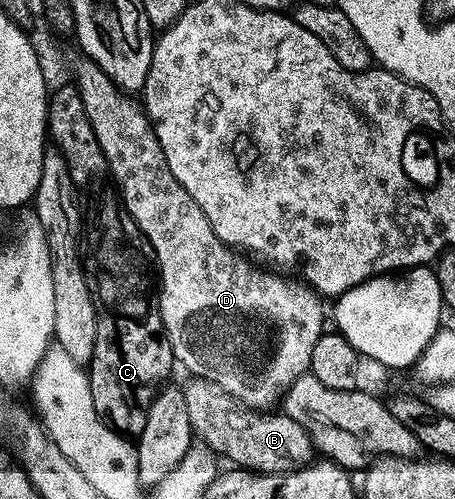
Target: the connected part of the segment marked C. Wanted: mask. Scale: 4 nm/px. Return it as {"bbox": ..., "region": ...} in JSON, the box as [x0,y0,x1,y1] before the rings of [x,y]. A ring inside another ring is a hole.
{"bbox":[48,84,174,436],"region":[[[67,84],[60,91],[53,93],[48,99],[48,129],[50,142],[55,149],[62,152],[62,156],[66,160],[66,164],[70,168],[70,176],[74,180],[77,191],[79,191],[80,200],[80,228],[82,231],[82,261],[84,264],[84,275],[86,276],[86,284],[90,288],[90,296],[94,300],[94,308],[96,309],[96,319],[98,320],[98,332],[96,333],[96,343],[94,344],[94,356],[92,361],[88,363],[86,369],[88,372],[88,383],[90,384],[90,396],[94,400],[94,408],[98,412],[101,420],[108,423],[117,434],[125,436],[138,436],[142,432],[142,428],[146,428],[146,416],[148,415],[148,406],[155,400],[162,384],[169,381],[168,373],[174,367],[174,359],[172,357],[172,349],[170,348],[170,340],[164,331],[162,324],[162,316],[160,315],[158,306],[158,298],[154,291],[158,286],[158,267],[152,252],[152,245],[146,240],[144,233],[138,228],[138,224],[130,216],[130,212],[124,206],[124,200],[120,197],[115,182],[112,181],[112,173],[108,171],[108,161],[102,152],[102,148],[98,144],[98,136],[94,136],[94,128],[90,128],[90,120],[86,120],[86,108],[82,108],[82,96],[78,96],[75,85]]]}

